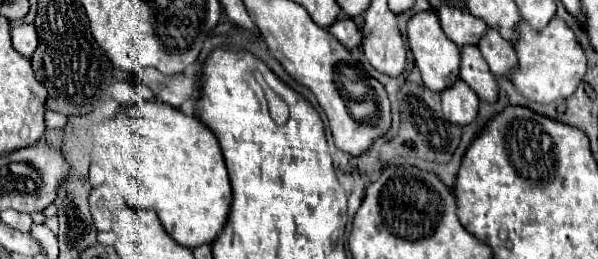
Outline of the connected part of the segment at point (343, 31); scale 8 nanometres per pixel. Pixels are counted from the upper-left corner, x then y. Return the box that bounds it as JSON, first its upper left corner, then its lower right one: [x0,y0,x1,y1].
[328,19,360,51]

